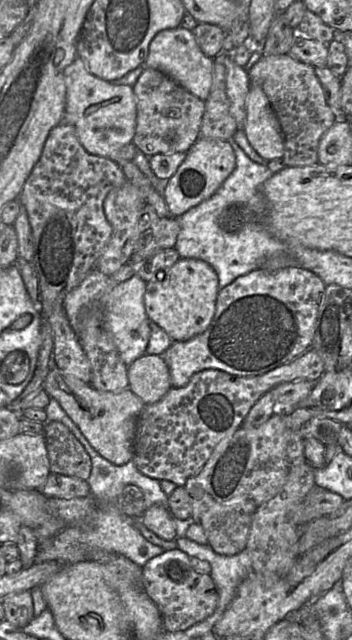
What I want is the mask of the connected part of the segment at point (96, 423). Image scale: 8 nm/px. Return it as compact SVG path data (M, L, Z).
M53 352L49 369L42 390L59 403L90 445L114 465L123 465L132 460L137 421L144 403L128 388L119 392L98 391L90 384L61 371L54 362Z

